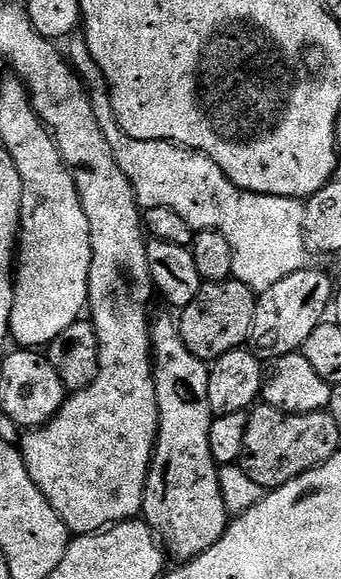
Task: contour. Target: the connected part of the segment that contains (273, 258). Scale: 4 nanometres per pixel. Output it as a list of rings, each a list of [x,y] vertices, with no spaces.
[[[71,37],[68,45],[68,61],[78,71],[86,88],[96,124],[100,124],[104,140],[112,144],[116,164],[124,176],[128,176],[143,211],[172,208],[172,212],[178,213],[196,232],[219,230],[224,240],[232,244],[233,281],[242,282],[255,295],[263,294],[272,288],[272,284],[280,284],[284,276],[292,276],[292,272],[300,272],[311,265],[312,251],[304,236],[306,203],[303,199],[241,190],[228,180],[228,176],[224,176],[224,172],[220,172],[220,164],[216,164],[216,160],[200,152],[177,146],[174,142],[136,140],[128,136],[116,120],[104,72],[96,64],[85,37]]]

